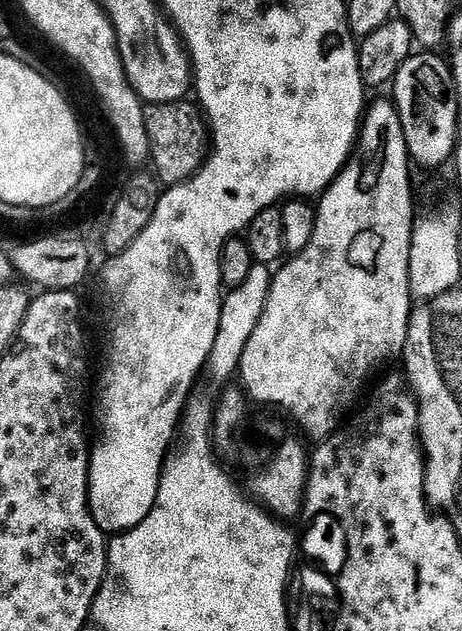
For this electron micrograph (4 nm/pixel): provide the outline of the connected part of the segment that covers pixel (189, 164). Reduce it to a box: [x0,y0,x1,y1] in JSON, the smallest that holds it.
[145,101,207,187]

